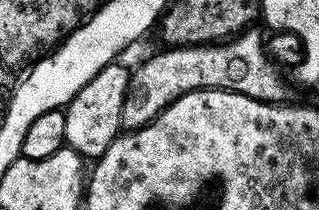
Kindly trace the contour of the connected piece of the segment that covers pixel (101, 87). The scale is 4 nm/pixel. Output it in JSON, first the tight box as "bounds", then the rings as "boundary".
{"bounds":[64,63,129,159],"boundary":[[[113,63],[102,67],[102,71],[98,71],[98,75],[94,75],[94,79],[90,79],[90,83],[86,83],[86,87],[82,87],[82,91],[78,91],[74,95],[74,99],[68,102],[64,109],[64,118],[66,119],[64,144],[67,148],[79,153],[85,159],[99,159],[110,147],[110,143],[114,143],[114,139],[120,136],[122,132],[120,127],[122,99],[126,99],[128,75],[129,70],[127,68],[123,69],[120,63]]]}

